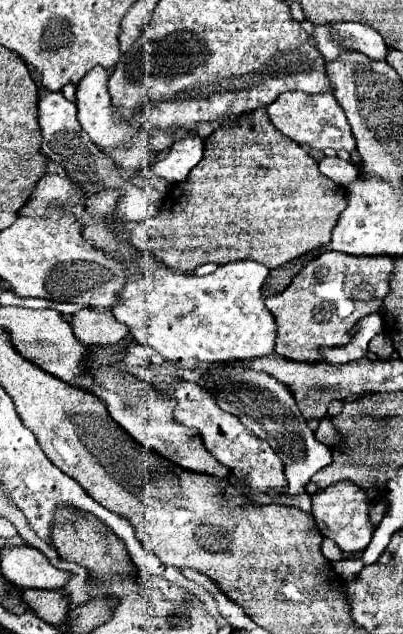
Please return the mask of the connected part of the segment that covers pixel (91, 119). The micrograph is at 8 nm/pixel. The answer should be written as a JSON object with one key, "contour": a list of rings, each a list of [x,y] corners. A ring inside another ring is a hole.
{"contour":[[[105,68],[91,70],[89,76],[83,76],[83,80],[77,84],[75,98],[77,98],[77,110],[79,110],[77,120],[83,126],[83,130],[89,134],[89,138],[99,146],[113,148],[113,146],[123,144],[125,140],[133,138],[139,132],[139,128],[129,126],[129,124],[121,124],[121,120],[115,118],[115,110],[113,110],[111,96],[107,90],[107,80],[109,80],[109,70],[105,70]]]}

